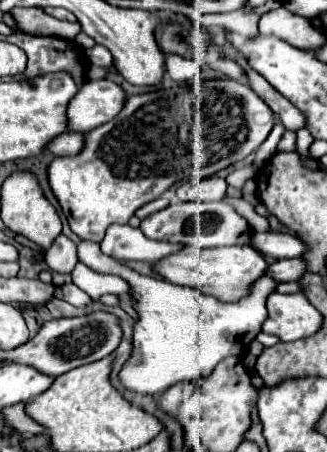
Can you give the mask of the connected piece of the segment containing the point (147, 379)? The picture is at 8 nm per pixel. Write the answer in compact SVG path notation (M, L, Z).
M81 241L77 249L79 261L83 265L97 273L117 275L131 287L137 321L133 325L133 351L119 371L119 381L125 389L141 395L159 395L177 383L191 383L209 377L219 361L243 355L243 351L257 337L263 321L267 319L265 299L277 285L269 277L259 277L259 281L251 285L251 293L247 293L243 301L223 303L191 287L179 287L157 277L139 275L127 265L101 253L99 243Z

